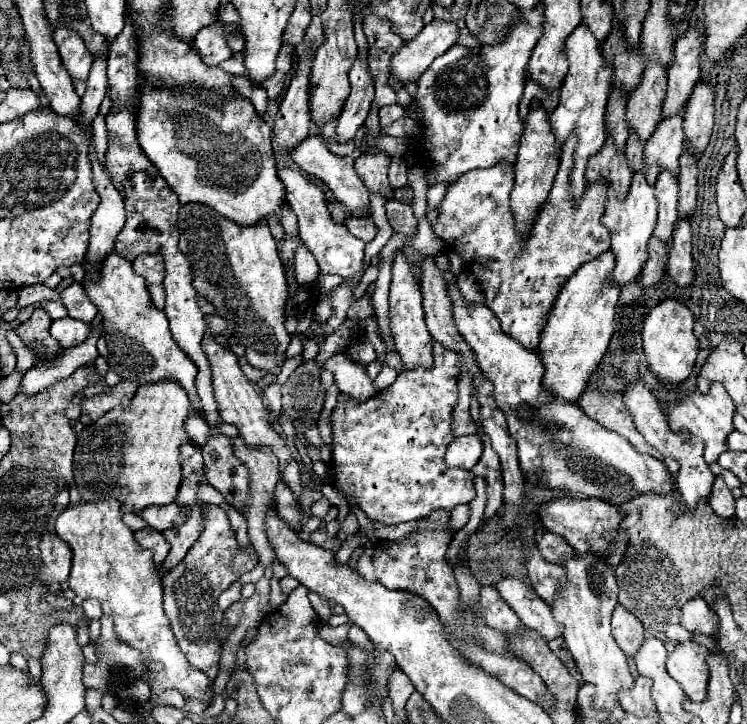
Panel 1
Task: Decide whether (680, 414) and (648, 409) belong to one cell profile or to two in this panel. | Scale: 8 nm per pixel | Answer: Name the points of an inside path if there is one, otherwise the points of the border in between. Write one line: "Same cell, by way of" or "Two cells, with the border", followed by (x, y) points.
Two cells, with the border (663, 409), (672, 431), (683, 433), (683, 436), (700, 438), (704, 442), (703, 456), (706, 463), (709, 464)

